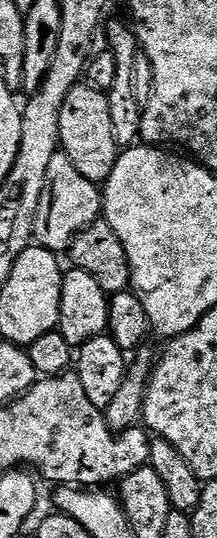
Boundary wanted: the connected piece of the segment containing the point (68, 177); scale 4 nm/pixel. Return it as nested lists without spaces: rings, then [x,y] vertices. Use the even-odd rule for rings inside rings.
[[[60,150],[50,160],[49,171],[45,174],[45,190],[41,190],[35,215],[34,243],[56,254],[66,253],[77,234],[100,219],[102,211],[103,193],[100,185],[85,178],[85,174],[81,174],[81,170],[77,170],[77,166],[73,166],[73,162],[69,162],[69,158]]]

